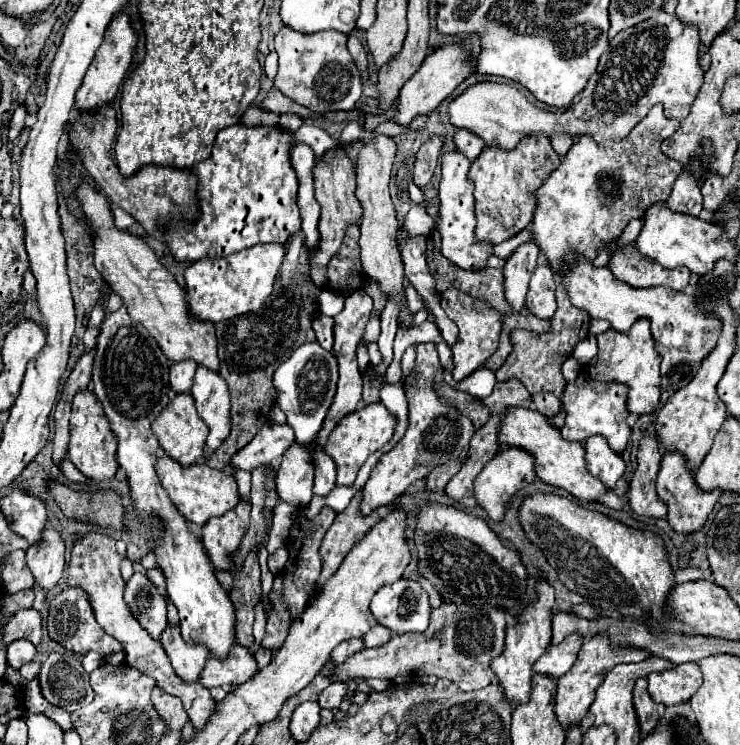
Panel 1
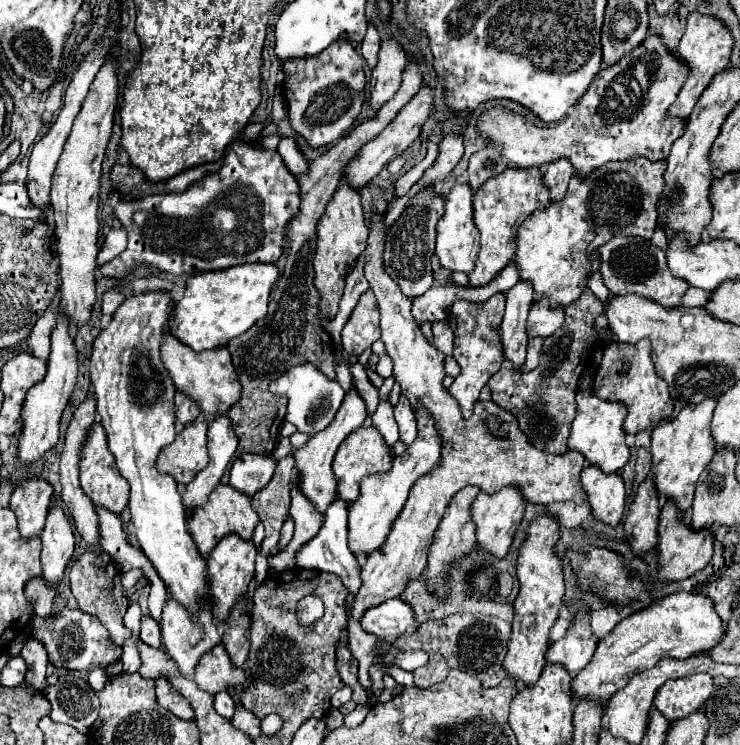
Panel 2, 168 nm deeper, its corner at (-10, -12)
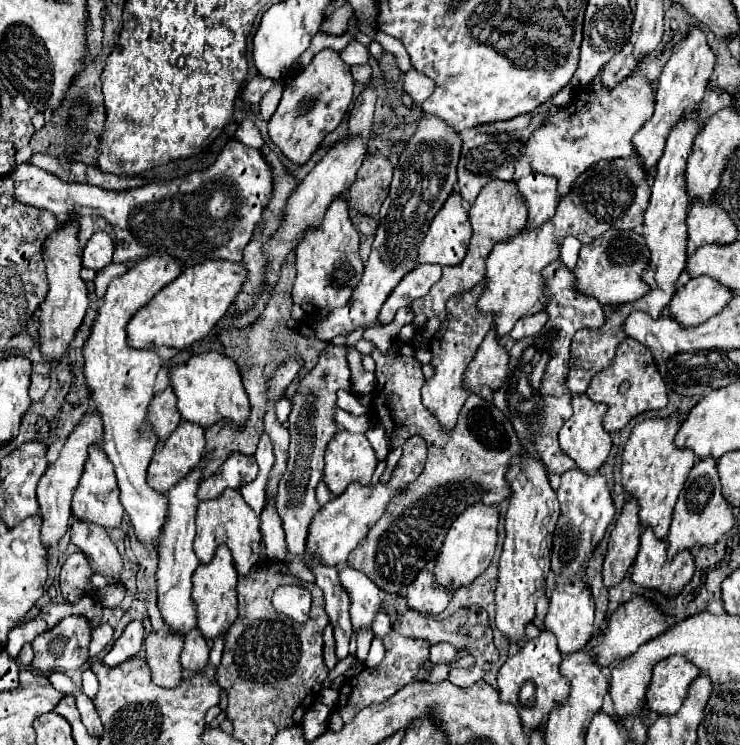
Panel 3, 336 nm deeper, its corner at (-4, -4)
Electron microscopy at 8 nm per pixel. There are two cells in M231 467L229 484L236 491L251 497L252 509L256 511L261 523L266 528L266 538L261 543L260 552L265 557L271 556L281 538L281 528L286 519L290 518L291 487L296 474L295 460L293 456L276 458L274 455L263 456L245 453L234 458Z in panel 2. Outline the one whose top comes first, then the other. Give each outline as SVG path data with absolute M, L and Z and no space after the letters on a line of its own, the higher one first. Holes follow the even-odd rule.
M241 454L234 458L234 463L231 465L229 484L236 491L252 497L268 485L276 466L277 458L274 455Z
M293 456L277 458L276 471L267 486L252 495L252 509L260 517L264 525L265 536L260 546L260 552L268 557L277 548L281 538L281 528L289 519L291 503L291 487L295 481L295 460Z

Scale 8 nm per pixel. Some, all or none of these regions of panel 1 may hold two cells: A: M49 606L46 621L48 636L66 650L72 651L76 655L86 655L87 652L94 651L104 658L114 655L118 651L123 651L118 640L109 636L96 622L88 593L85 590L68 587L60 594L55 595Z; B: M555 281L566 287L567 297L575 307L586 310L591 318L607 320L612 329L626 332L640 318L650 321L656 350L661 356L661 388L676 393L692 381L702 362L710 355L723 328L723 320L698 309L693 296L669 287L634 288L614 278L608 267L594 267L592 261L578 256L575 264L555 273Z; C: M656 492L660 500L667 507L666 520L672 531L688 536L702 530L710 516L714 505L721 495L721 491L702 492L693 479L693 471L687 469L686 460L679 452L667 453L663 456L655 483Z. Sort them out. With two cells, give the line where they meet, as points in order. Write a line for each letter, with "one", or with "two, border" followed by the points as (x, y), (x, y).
A: one
B: one
C: one

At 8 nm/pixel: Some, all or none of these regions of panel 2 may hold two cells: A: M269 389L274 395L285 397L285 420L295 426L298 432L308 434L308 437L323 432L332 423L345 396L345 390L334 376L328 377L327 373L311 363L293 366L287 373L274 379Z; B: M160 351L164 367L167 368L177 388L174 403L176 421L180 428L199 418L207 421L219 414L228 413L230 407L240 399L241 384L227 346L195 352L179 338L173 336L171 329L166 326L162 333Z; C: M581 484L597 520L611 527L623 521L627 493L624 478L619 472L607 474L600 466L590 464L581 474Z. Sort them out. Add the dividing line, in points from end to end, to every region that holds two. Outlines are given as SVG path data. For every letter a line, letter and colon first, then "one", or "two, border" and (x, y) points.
A: one
B: two, border (177, 390), (180, 389), (195, 400), (202, 417)
C: one

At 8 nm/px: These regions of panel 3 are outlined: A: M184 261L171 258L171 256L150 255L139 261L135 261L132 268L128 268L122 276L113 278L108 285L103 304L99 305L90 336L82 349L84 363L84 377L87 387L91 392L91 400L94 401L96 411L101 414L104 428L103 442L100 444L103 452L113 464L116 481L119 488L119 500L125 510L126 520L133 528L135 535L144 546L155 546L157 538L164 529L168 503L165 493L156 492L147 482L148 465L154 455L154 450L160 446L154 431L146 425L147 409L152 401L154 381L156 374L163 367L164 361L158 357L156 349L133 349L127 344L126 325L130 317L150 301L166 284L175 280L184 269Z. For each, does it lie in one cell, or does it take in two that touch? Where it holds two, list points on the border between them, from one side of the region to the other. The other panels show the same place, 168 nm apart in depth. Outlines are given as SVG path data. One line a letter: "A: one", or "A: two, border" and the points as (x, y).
A: one

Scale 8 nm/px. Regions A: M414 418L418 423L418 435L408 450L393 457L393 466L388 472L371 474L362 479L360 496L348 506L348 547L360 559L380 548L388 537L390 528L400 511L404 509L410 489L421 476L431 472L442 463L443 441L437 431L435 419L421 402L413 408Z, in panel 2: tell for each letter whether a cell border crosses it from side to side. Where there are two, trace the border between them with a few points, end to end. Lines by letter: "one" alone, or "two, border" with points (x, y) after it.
A: one

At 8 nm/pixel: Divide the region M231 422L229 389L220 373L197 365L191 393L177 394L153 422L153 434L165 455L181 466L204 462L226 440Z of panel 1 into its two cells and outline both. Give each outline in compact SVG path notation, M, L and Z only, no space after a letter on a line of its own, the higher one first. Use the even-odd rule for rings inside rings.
M197 365L191 396L197 413L208 427L208 436L200 462L204 462L218 450L226 440L231 422L231 398L229 389L220 373Z
M191 393L177 394L167 404L166 408L160 412L160 415L153 422L153 434L165 455L170 456L172 460L178 462L181 466L187 467L200 462L208 436L208 427L206 427L206 423L203 423L202 418L198 416Z

